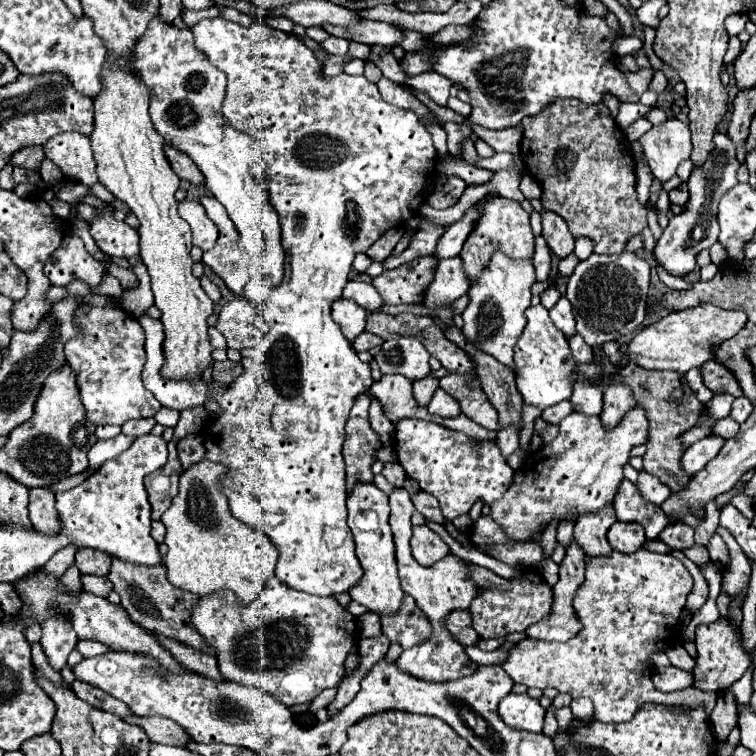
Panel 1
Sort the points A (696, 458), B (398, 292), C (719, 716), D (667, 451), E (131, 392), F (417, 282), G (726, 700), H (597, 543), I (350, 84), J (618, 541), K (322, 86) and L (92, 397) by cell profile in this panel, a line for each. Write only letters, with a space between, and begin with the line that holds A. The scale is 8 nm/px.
A
B F
C G
D
E L
H
I K
J

